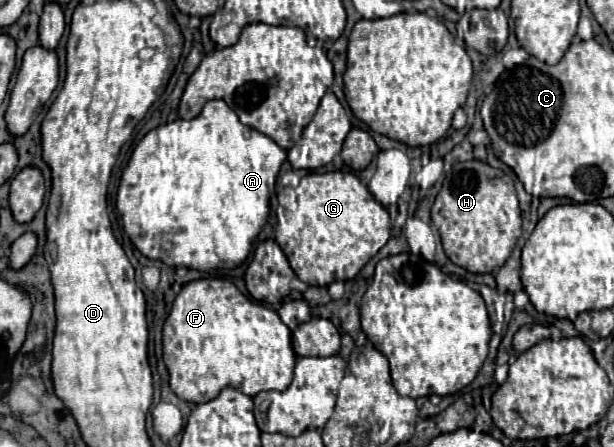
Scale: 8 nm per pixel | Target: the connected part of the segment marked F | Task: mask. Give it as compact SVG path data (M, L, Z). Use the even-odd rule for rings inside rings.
M199 279L187 283L173 301L171 313L163 325L163 361L169 371L169 385L173 393L189 403L207 403L215 399L221 389L233 387L249 397L261 391L283 391L293 379L297 355L291 345L291 331L279 315L257 301L247 299L227 279Z

